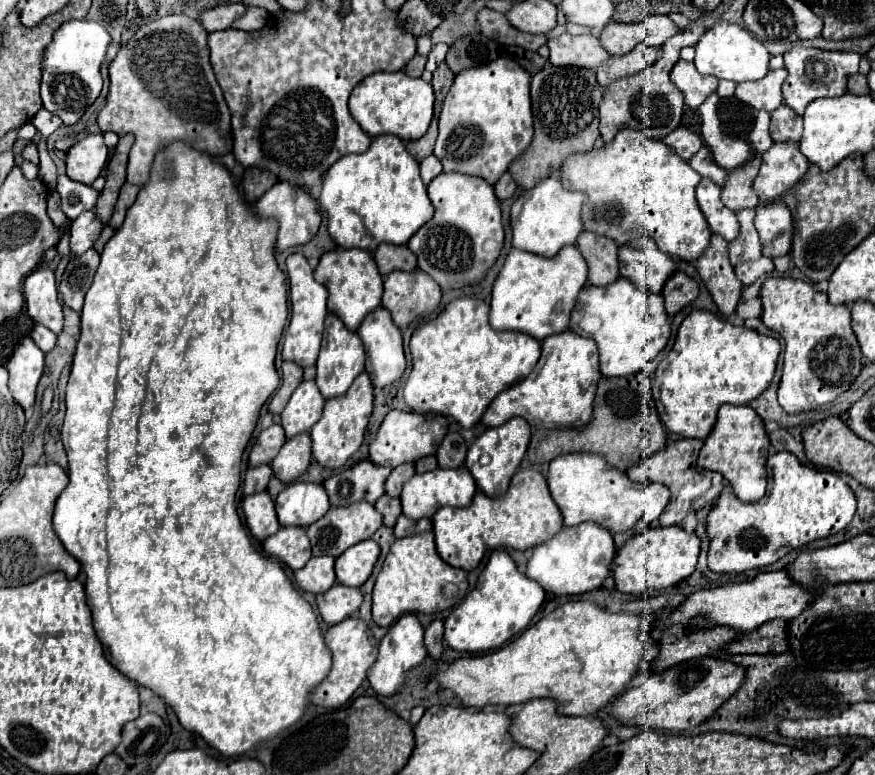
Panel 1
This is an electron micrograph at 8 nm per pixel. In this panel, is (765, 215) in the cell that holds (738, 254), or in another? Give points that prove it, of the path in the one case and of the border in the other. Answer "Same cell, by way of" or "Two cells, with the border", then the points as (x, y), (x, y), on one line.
Two cells, with the border (756, 209), (754, 224), (756, 230), (758, 231), (760, 242), (762, 243), (763, 255)

